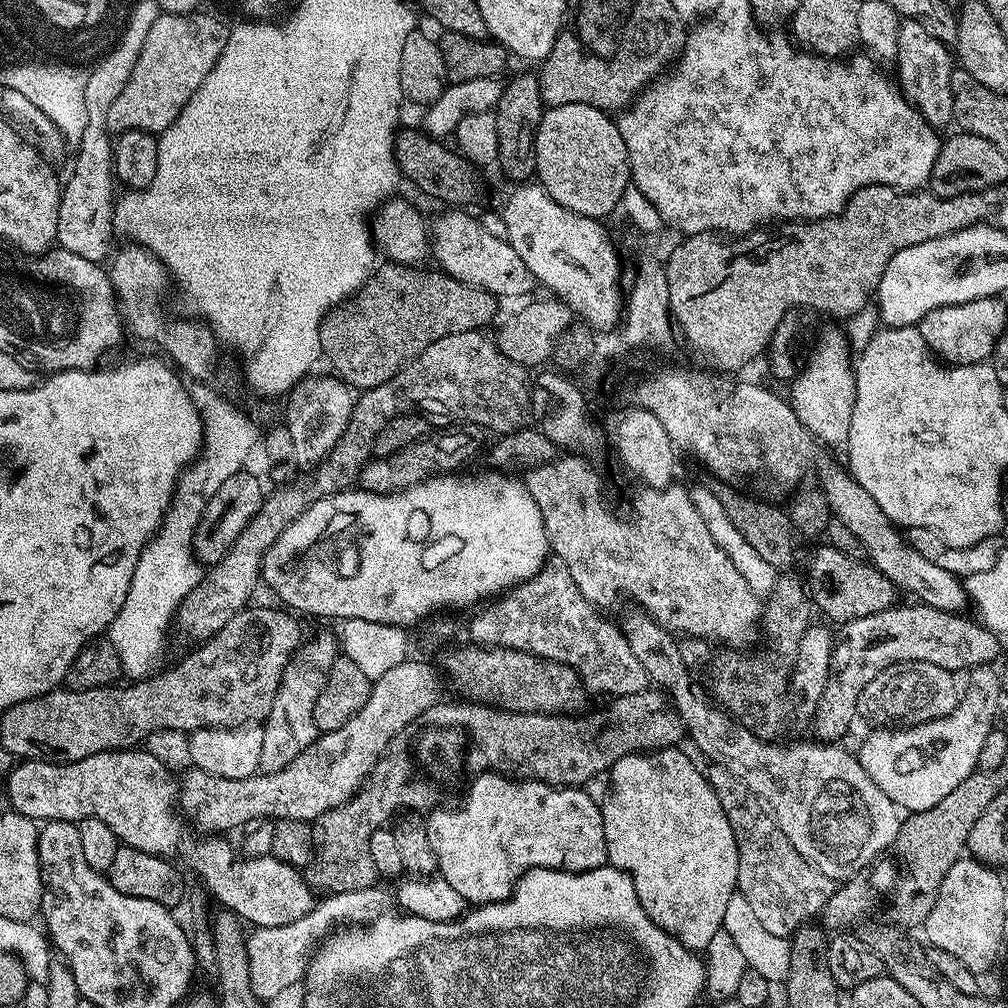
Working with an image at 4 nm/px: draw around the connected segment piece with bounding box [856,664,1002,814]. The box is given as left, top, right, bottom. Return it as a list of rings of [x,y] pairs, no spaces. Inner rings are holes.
[[[979,664],[978,667],[969,669],[968,680],[964,682],[960,701],[950,714],[915,726],[880,728],[865,738],[860,750],[856,752],[857,760],[866,770],[866,774],[869,774],[871,781],[898,808],[910,814],[928,810],[942,802],[946,795],[977,769],[979,751],[986,742],[986,736],[993,731],[993,722],[1002,702],[1002,682],[994,669],[995,667],[989,664]]]

